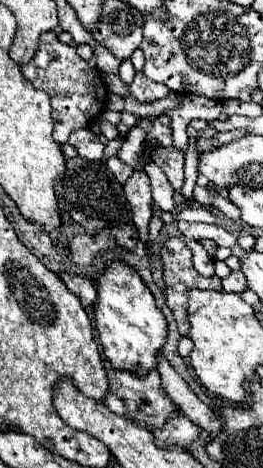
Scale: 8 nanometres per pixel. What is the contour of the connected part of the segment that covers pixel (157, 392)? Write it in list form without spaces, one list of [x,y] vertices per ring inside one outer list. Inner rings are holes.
[[[109,368],[107,376],[109,376],[109,388],[107,388],[107,394],[105,394],[103,402],[115,414],[127,416],[127,418],[131,418],[137,424],[147,426],[147,428],[161,428],[171,418],[171,414],[177,412],[177,406],[161,390],[161,382],[159,382],[159,372],[157,370],[149,370],[149,374],[137,376],[135,372]]]

